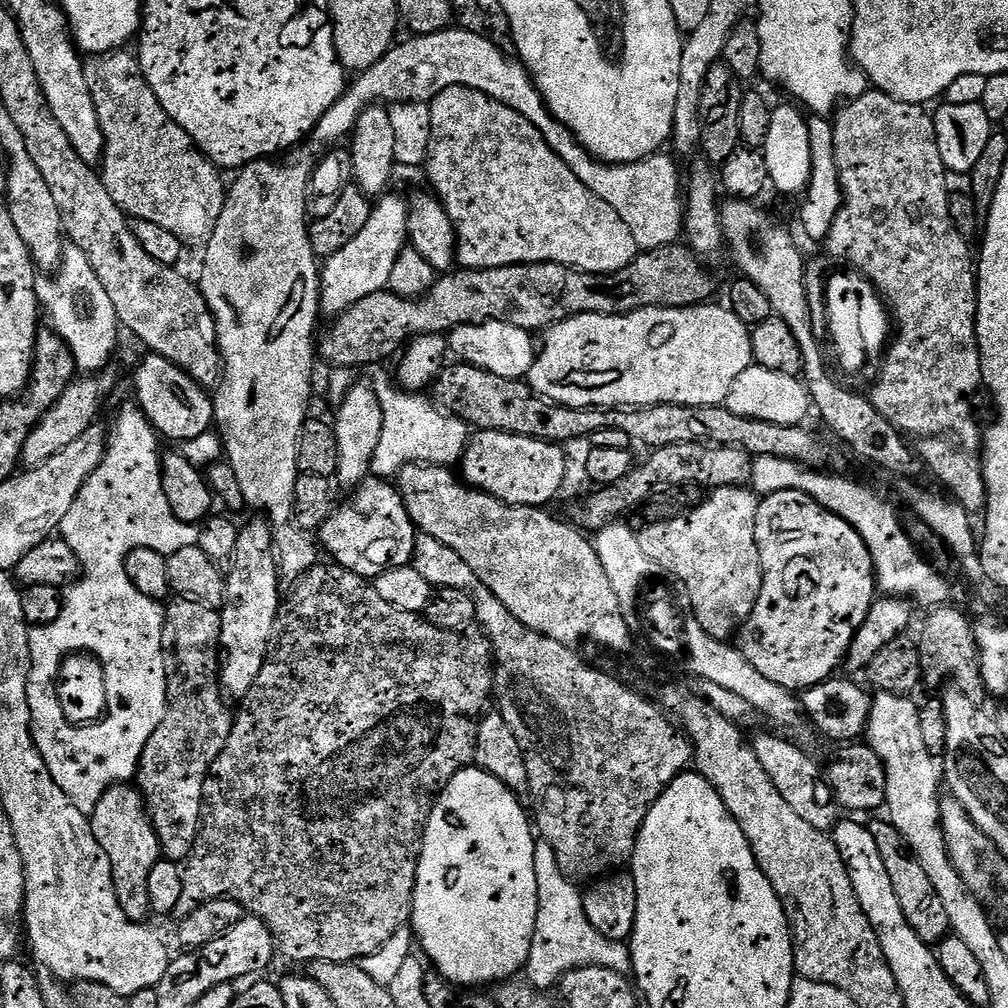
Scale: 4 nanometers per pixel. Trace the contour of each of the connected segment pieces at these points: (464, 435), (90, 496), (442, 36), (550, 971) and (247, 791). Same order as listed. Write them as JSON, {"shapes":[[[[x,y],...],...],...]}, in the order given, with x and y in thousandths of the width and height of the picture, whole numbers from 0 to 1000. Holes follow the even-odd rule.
{"shapes":[[[[392,380],[389,381],[373,381],[371,385],[381,405],[381,422],[378,437],[370,450],[368,471],[393,474],[404,460],[455,461],[466,439],[466,422],[434,403],[428,396],[420,397],[420,392],[398,387]]],[[[130,404],[120,407],[115,426],[109,429],[99,465],[83,480],[73,502],[69,502],[69,510],[62,514],[58,525],[69,546],[73,546],[81,570],[66,584],[62,609],[58,609],[58,613],[45,623],[33,622],[28,628],[32,650],[28,695],[30,704],[35,708],[32,711],[32,736],[42,748],[50,768],[54,768],[54,776],[62,780],[69,796],[84,808],[94,804],[112,778],[121,778],[134,771],[145,736],[149,736],[153,724],[159,722],[167,703],[167,666],[163,660],[161,641],[165,603],[160,596],[145,593],[145,589],[133,581],[127,568],[127,553],[136,544],[157,546],[168,553],[177,546],[193,544],[198,539],[198,524],[178,516],[169,506],[169,498],[165,498],[160,438],[155,426],[148,421],[138,404]],[[77,641],[97,645],[105,657],[107,673],[101,673],[103,700],[91,714],[65,716],[63,696],[60,694],[60,685],[54,685],[54,675],[62,675],[62,667],[65,663],[62,651]]],[[[445,26],[426,36],[410,35],[405,38],[409,40],[402,44],[394,43],[371,66],[356,72],[350,78],[353,80],[342,86],[331,105],[323,109],[321,116],[310,128],[308,139],[317,147],[328,148],[338,142],[336,139],[344,140],[350,134],[353,122],[366,104],[374,101],[382,105],[420,103],[438,93],[438,89],[462,85],[498,101],[498,105],[514,109],[518,117],[525,119],[538,133],[546,149],[550,149],[550,153],[565,165],[569,177],[593,192],[593,196],[597,196],[597,200],[601,200],[601,204],[605,204],[605,208],[609,208],[609,212],[625,224],[632,247],[660,246],[662,242],[672,241],[680,229],[680,195],[677,193],[677,173],[675,177],[675,171],[671,168],[672,160],[660,153],[643,155],[624,163],[600,163],[591,158],[572,141],[562,124],[550,117],[524,68],[515,59],[500,56],[499,50],[484,38],[479,32]]],[[[539,832],[532,837],[530,865],[534,878],[534,911],[531,913],[527,944],[520,959],[520,968],[525,976],[537,984],[547,983],[546,980],[551,979],[563,964],[574,959],[575,954],[626,967],[626,939],[618,934],[601,931],[586,919],[580,907],[578,886],[558,867],[550,841]]],[[[336,562],[328,563],[312,563],[293,580],[294,588],[291,589],[290,596],[287,599],[285,596],[284,602],[277,612],[276,626],[273,628],[272,638],[267,646],[266,654],[263,655],[252,681],[247,685],[245,690],[241,691],[242,703],[236,706],[233,711],[230,727],[222,741],[222,747],[210,757],[210,765],[206,768],[206,779],[202,781],[202,813],[198,819],[198,829],[194,833],[190,848],[187,850],[181,861],[183,867],[181,895],[177,902],[178,908],[184,910],[192,903],[196,903],[196,899],[200,899],[209,893],[235,893],[245,908],[254,910],[255,913],[260,914],[270,924],[270,931],[277,947],[279,949],[282,947],[286,952],[295,952],[299,958],[311,956],[313,952],[339,954],[340,956],[354,954],[376,943],[381,937],[387,935],[387,931],[392,924],[402,920],[408,914],[415,855],[417,854],[417,845],[421,842],[421,824],[425,818],[429,801],[432,800],[433,794],[441,780],[450,772],[450,768],[454,768],[457,762],[463,762],[471,755],[472,729],[476,724],[476,715],[480,713],[485,705],[484,693],[488,694],[490,690],[490,648],[488,638],[485,637],[483,631],[472,625],[465,626],[463,629],[443,627],[435,621],[431,621],[423,613],[418,614],[417,620],[413,620],[409,616],[412,615],[410,608],[395,605],[391,601],[387,601],[387,597],[379,597],[379,589],[375,589],[375,585],[362,572]]]]}

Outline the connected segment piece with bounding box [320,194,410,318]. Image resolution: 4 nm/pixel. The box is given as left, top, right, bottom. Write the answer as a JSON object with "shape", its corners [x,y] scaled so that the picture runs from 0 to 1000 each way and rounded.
{"shape":[[[381,192],[372,199],[367,220],[351,240],[339,244],[335,252],[324,255],[320,259],[317,272],[317,305],[322,314],[336,314],[349,302],[359,300],[361,296],[372,290],[380,290],[387,280],[387,272],[391,272],[391,264],[400,252],[405,235],[406,199],[397,194]]]}

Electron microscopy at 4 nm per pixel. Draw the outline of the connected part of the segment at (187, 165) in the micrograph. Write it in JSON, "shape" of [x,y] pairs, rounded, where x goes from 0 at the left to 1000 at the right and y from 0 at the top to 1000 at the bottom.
{"shape":[[[120,50],[88,59],[83,64],[83,72],[97,109],[99,128],[103,131],[101,178],[115,203],[128,215],[154,220],[169,228],[169,232],[173,232],[173,236],[180,238],[188,247],[201,247],[208,240],[212,224],[216,224],[216,216],[220,212],[224,179],[222,183],[218,176],[221,175],[219,168],[195,147],[185,129],[181,129],[181,125],[174,123],[169,113],[161,109],[153,89],[149,89],[145,81],[138,59],[132,53],[130,56],[127,50]]]}

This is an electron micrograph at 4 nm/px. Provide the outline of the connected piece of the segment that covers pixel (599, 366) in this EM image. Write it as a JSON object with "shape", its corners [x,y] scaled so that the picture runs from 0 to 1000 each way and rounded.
{"shape":[[[699,300],[688,302],[685,306],[638,306],[632,310],[623,310],[620,313],[598,313],[597,312],[577,312],[567,313],[558,320],[539,330],[540,342],[535,342],[532,358],[523,371],[522,379],[535,393],[549,401],[557,401],[563,405],[593,405],[596,407],[630,407],[633,405],[648,405],[651,401],[676,401],[677,403],[708,403],[717,402],[724,391],[724,383],[728,383],[728,375],[742,365],[747,364],[746,331],[743,322],[737,321],[726,307],[717,301]]]}

